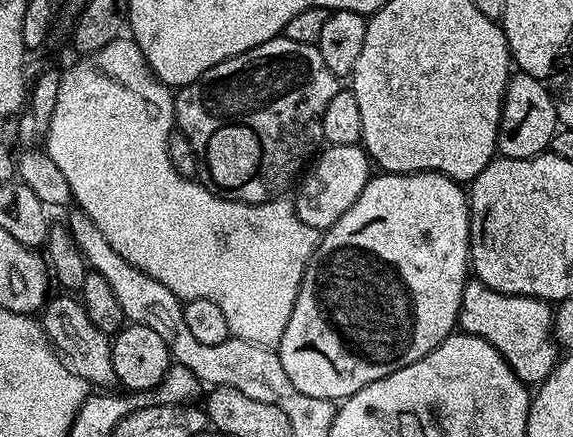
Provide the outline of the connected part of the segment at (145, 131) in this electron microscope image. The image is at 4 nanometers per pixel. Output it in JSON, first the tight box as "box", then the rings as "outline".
{"box":[44,38,322,348],"outline":[[[133,38],[114,39],[104,49],[77,61],[62,71],[56,109],[44,131],[44,150],[56,161],[56,169],[64,173],[77,208],[104,233],[108,245],[124,261],[172,289],[177,299],[212,301],[228,317],[233,338],[277,348],[284,329],[288,329],[302,278],[322,239],[322,231],[304,225],[289,198],[279,197],[269,203],[241,203],[210,191],[194,179],[180,177],[172,169],[172,161],[168,161],[168,137],[176,127],[174,95],[152,73]]]}

